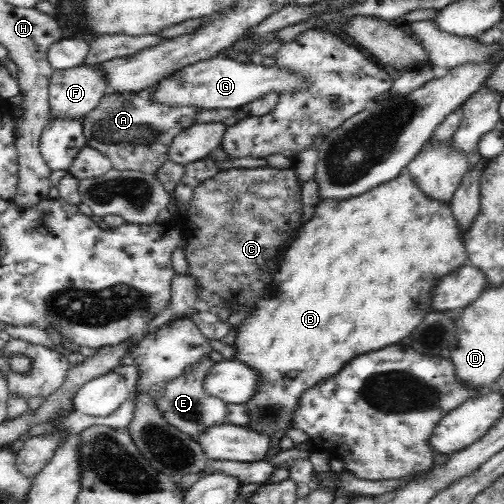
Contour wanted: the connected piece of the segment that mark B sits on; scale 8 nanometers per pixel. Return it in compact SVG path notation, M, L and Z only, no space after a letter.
M410 174L398 175L390 182L380 183L380 186L373 187L372 190L365 191L365 194L353 196L353 198L322 200L316 206L315 214L302 226L296 240L292 246L288 247L288 252L284 254L284 261L280 264L278 272L274 274L271 292L264 293L263 297L255 302L255 309L247 317L244 317L244 320L241 320L238 332L236 332L233 359L255 370L259 378L259 385L252 398L245 402L248 414L251 416L251 421L245 427L269 436L270 442L277 444L285 436L286 428L292 427L292 412L296 408L297 399L300 398L304 390L308 390L312 386L316 388L318 382L338 374L344 368L345 363L356 358L357 355L401 343L402 338L411 334L424 320L428 312L438 312L432 308L431 294L434 293L439 279L448 276L468 262L464 235L464 232L460 231L460 223L452 217L451 203L444 203L442 200L432 199L431 196L424 195Z

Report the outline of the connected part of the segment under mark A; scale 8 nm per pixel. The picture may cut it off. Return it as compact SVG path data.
M155 85L145 87L144 90L106 93L98 103L83 118L83 135L88 146L99 150L111 160L112 168L116 170L135 170L153 174L164 162L167 162L167 150L173 138L184 129L195 123L199 116L198 106L168 106L163 102L155 102Z

